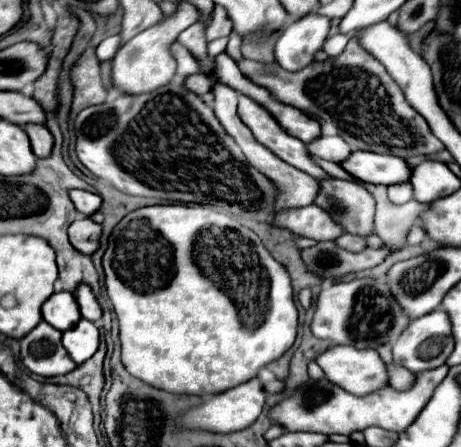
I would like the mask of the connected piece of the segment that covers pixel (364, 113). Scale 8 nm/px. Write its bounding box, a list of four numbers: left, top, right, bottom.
[236,38,444,158]

